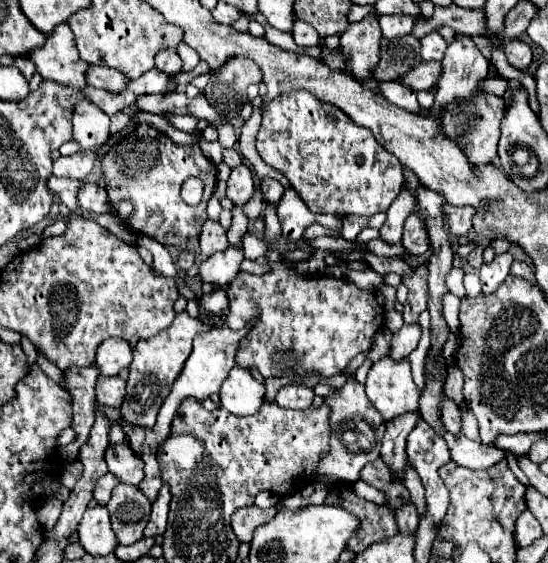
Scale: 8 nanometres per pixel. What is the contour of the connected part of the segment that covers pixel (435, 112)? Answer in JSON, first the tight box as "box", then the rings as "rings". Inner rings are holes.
{"box":[430,35,490,119],"rings":[[[460,35],[456,41],[452,41],[452,45],[448,45],[446,55],[442,59],[444,71],[436,85],[436,99],[434,99],[434,105],[430,107],[430,117],[440,119],[446,105],[456,103],[456,101],[468,101],[472,95],[480,93],[480,81],[484,81],[488,77],[488,67],[490,67],[488,59],[474,47],[470,37]]]}

